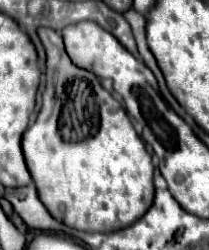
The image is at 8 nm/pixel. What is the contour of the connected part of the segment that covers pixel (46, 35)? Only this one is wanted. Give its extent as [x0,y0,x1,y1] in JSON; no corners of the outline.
[22,27,154,233]

